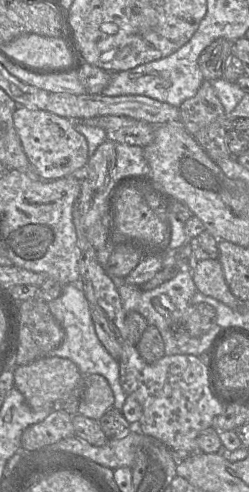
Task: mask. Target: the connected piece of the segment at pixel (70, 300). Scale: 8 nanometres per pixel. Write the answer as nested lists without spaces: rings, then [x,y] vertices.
[[[78,284],[64,285],[61,295],[48,303],[51,314],[62,326],[65,336],[61,345],[46,357],[58,356],[71,360],[82,376],[100,374],[108,381],[114,394],[114,408],[122,411],[127,395],[120,383],[119,361],[114,359],[97,337],[91,315],[91,305]]]

